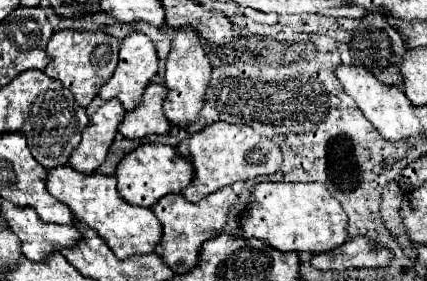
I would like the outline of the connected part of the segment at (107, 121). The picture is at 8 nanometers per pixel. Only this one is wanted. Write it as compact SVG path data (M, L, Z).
M99 96L87 106L89 124L81 134L79 146L69 156L69 166L83 174L93 174L107 158L111 142L119 124L125 118L125 110L119 100L101 100Z

